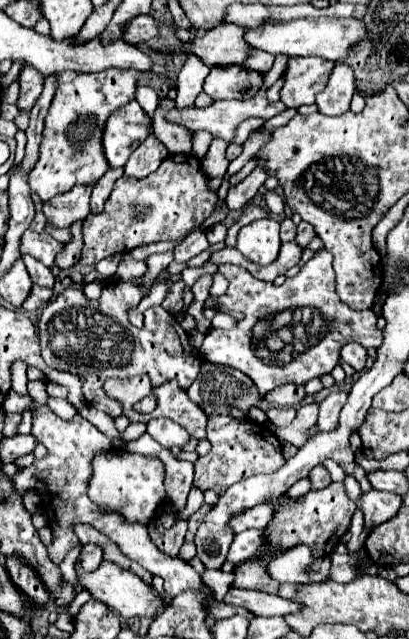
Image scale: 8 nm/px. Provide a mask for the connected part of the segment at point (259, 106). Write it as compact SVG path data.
M284 55L276 57L276 61L274 61L272 69L270 69L268 73L264 73L264 85L260 87L260 93L256 93L252 99L244 99L244 101L240 101L240 99L214 101L210 107L204 107L204 109L198 109L198 107L176 109L176 107L174 107L174 109L166 111L164 119L166 119L166 121L170 121L170 123L176 123L176 125L182 125L182 127L186 127L186 129L190 129L190 131L206 129L206 131L208 131L208 133L212 133L214 137L224 139L224 141L230 141L230 139L234 137L236 125L238 125L240 121L244 121L244 119L248 119L248 117L264 117L264 119L270 119L270 117L278 115L278 113L282 113L282 111L286 109L286 105L284 105L282 101L278 101L278 103L270 103L270 101L266 99L266 89L268 89L268 87L270 87L278 77L280 77L280 73L286 69L286 63L288 63L288 59L286 59Z

